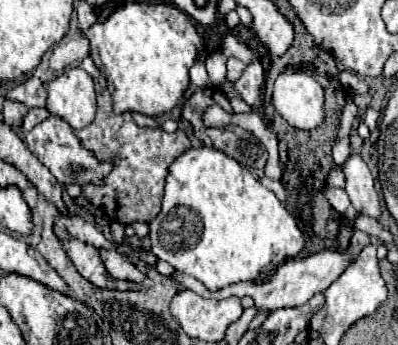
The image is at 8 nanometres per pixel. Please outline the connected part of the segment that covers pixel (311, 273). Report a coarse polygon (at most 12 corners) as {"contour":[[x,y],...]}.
{"contour":[[327,249],[285,261],[267,283],[235,283],[209,293],[175,271],[185,289],[203,297],[253,297],[255,307],[297,307],[353,263]]}

